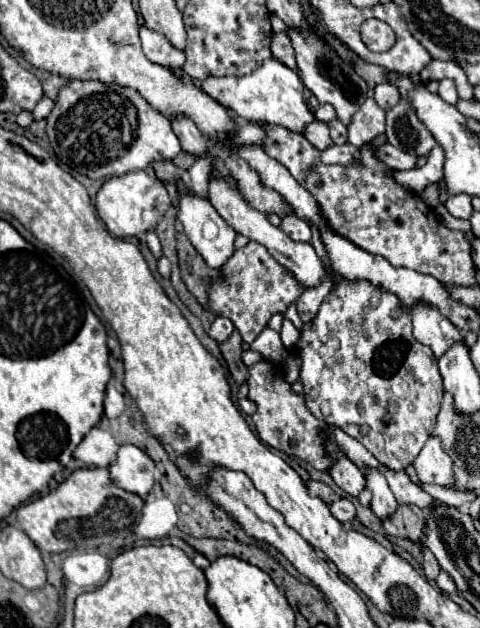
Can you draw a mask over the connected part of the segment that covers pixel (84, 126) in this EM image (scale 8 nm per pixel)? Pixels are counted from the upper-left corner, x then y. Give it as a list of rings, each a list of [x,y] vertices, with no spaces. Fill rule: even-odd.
[[[70,81],[68,87],[60,91],[58,101],[48,117],[48,139],[62,163],[90,179],[106,179],[148,169],[150,163],[174,159],[180,153],[180,141],[176,133],[172,133],[170,119],[152,109],[138,91],[120,85],[104,85],[100,81]]]

